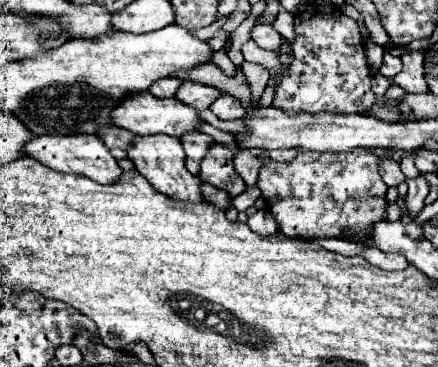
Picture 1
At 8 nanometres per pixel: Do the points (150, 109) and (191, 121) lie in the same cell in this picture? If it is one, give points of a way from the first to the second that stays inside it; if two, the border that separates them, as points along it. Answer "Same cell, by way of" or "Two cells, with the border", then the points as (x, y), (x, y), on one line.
Same cell, by way of (170, 114)

